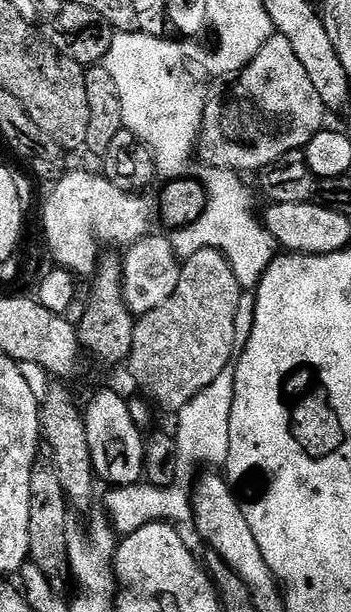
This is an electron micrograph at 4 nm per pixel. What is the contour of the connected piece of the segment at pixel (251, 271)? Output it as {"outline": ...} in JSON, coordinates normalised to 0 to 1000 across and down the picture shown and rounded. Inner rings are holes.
{"outline":[[[595,275],[581,279],[578,296],[584,310],[595,315],[595,333],[584,342],[578,353],[550,369],[536,369],[519,376],[496,376],[487,382],[493,408],[501,412],[507,423],[524,425],[556,418],[556,412],[570,408],[621,408],[658,431],[658,438],[670,444],[675,456],[687,464],[689,484],[684,487],[681,510],[670,516],[670,529],[675,531],[678,554],[695,556],[707,552],[715,536],[726,529],[726,513],[732,503],[732,467],[749,458],[755,448],[766,443],[766,433],[781,422],[792,420],[795,404],[789,394],[772,386],[772,379],[752,369],[746,358],[738,355],[738,343],[721,338],[721,317],[709,312],[709,304],[695,297],[689,286],[672,278],[624,278]]]}

